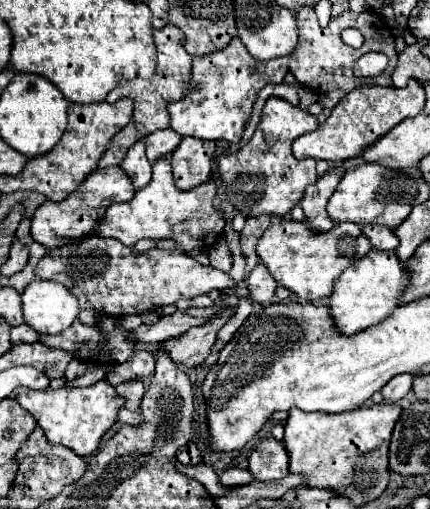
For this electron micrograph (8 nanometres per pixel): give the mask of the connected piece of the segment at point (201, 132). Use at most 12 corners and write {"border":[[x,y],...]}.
{"border":[[240,38],[192,62],[168,106],[180,136],[240,142],[258,92],[290,56],[258,62]]}

